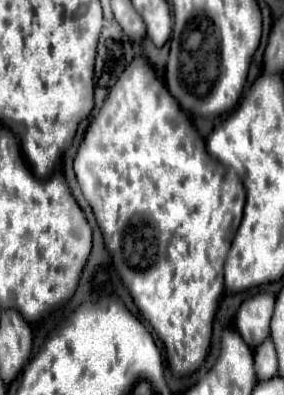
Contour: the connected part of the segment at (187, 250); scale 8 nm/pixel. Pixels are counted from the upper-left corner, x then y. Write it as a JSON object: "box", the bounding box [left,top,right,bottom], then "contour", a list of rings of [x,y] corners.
{"box":[74,56,244,374],"contour":[[[136,56],[126,66],[126,70],[118,76],[116,84],[112,86],[110,94],[106,96],[98,116],[92,118],[92,122],[84,134],[84,140],[78,148],[78,154],[76,154],[74,172],[76,172],[78,184],[80,184],[86,200],[88,200],[88,204],[94,210],[96,222],[102,230],[104,244],[112,256],[112,264],[114,264],[116,272],[120,274],[124,286],[130,290],[138,310],[144,316],[144,320],[156,330],[158,338],[166,346],[166,358],[168,358],[170,370],[174,374],[190,374],[190,372],[198,370],[200,364],[204,362],[206,354],[208,354],[208,348],[210,348],[214,312],[216,312],[224,294],[224,262],[226,262],[226,254],[230,250],[234,232],[240,226],[240,218],[242,218],[242,210],[244,210],[244,186],[240,186],[240,178],[236,178],[236,174],[232,174],[232,170],[228,170],[228,166],[220,166],[220,162],[216,162],[208,154],[208,150],[204,146],[204,138],[198,134],[198,130],[190,122],[188,114],[184,114],[184,110],[180,110],[180,106],[176,106],[176,98],[172,98],[172,94],[168,94],[168,88],[156,76],[152,64],[144,56]]]}

